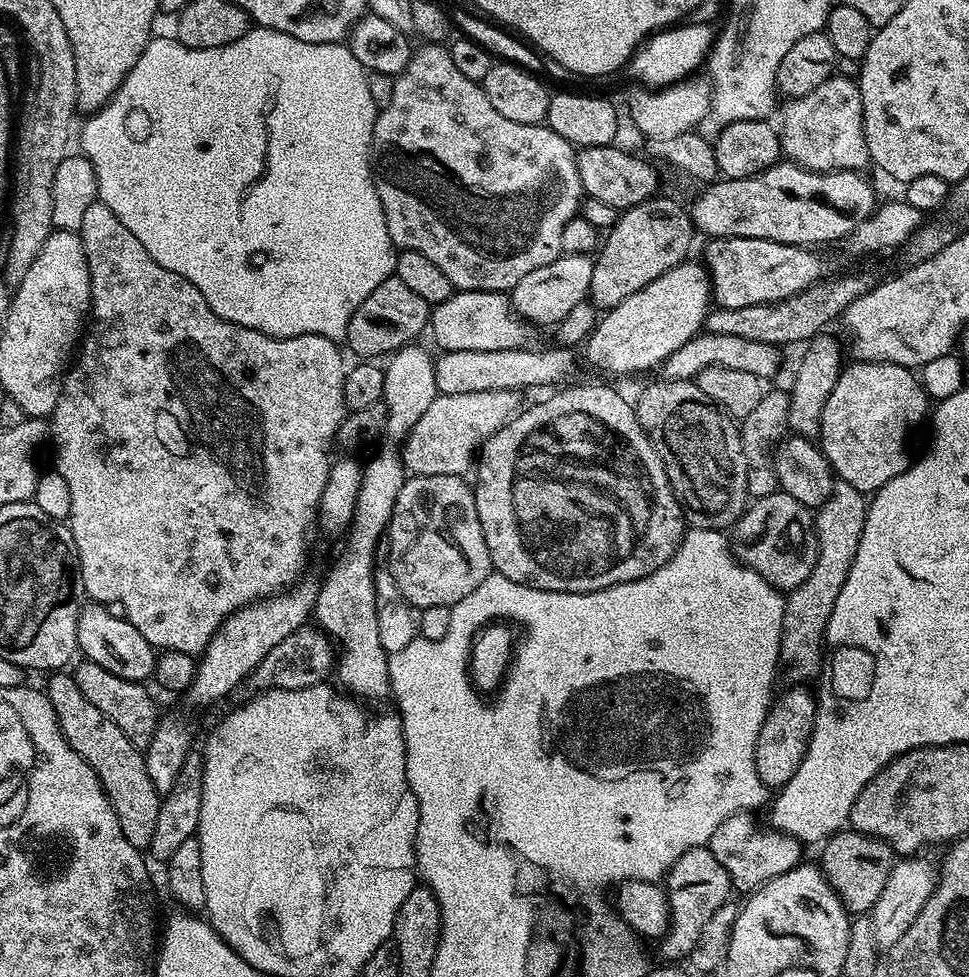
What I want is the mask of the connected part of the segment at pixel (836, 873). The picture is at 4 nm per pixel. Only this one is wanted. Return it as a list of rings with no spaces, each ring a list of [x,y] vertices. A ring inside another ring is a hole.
[[[836,830],[823,841],[818,867],[852,914],[868,914],[878,902],[894,865],[892,847],[877,836],[867,836],[851,830]]]

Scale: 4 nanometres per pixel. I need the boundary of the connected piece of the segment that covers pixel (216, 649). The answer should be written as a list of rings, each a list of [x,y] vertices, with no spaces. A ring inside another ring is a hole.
[[[303,584],[257,600],[254,604],[247,604],[220,623],[220,629],[210,638],[203,652],[199,653],[195,676],[186,691],[190,703],[208,704],[211,700],[220,700],[230,695],[239,684],[241,686],[247,681],[255,667],[282,638],[309,623],[316,606],[317,589]]]

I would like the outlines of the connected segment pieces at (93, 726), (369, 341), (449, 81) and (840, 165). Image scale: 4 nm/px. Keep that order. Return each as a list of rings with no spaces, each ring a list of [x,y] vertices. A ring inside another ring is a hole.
[[[60,670],[49,675],[47,680],[46,695],[50,706],[54,706],[54,714],[66,742],[70,742],[75,752],[95,770],[104,793],[108,795],[116,812],[126,842],[130,842],[130,846],[135,848],[147,850],[150,838],[154,838],[154,826],[158,823],[162,796],[156,791],[154,782],[150,782],[150,774],[146,774],[144,752],[135,748],[130,738],[126,738],[126,734],[118,730],[116,723],[106,718],[102,710],[89,702],[82,690],[78,690],[75,675]]]
[[[394,274],[382,282],[382,286],[374,286],[374,294],[354,310],[354,318],[350,318],[346,344],[352,347],[356,358],[381,358],[411,344],[420,335],[425,335],[430,324],[430,305],[419,294],[414,294],[406,282],[399,280]]]
[[[424,42],[413,51],[406,70],[394,79],[394,95],[390,97],[390,106],[379,109],[372,135],[372,155],[374,161],[374,179],[378,198],[382,202],[382,210],[386,214],[386,230],[390,230],[390,238],[397,249],[405,252],[421,252],[450,278],[453,289],[462,292],[502,292],[511,293],[512,287],[530,270],[538,270],[538,266],[546,266],[562,255],[562,230],[566,230],[566,222],[578,215],[580,205],[586,197],[582,178],[578,178],[576,165],[577,149],[566,138],[554,134],[554,130],[544,124],[523,124],[510,122],[510,118],[502,118],[498,110],[486,98],[481,85],[470,82],[466,74],[454,66],[454,58],[450,58],[444,44]]]
[[[834,74],[826,82],[822,82],[822,86],[818,86],[818,90],[810,90],[810,94],[806,94],[797,100],[787,101],[786,108],[782,114],[782,126],[779,127],[781,151],[783,155],[791,162],[810,169],[812,172],[833,172],[833,171],[861,171],[863,167],[869,165],[869,150],[866,149],[866,140],[864,132],[864,119],[862,118],[862,98],[860,97],[860,89],[855,79],[847,80],[841,74]]]

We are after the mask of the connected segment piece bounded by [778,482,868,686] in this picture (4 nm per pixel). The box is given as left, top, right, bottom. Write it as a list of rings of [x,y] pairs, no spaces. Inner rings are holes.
[[[843,482],[833,483],[831,494],[815,513],[816,541],[820,553],[814,562],[814,570],[810,570],[810,578],[806,578],[806,582],[802,582],[802,586],[793,592],[787,593],[784,601],[778,669],[781,685],[804,686],[809,683],[807,680],[815,681],[821,675],[824,635],[834,610],[834,602],[838,602],[846,574],[850,574],[850,566],[856,557],[867,513],[865,493]]]

